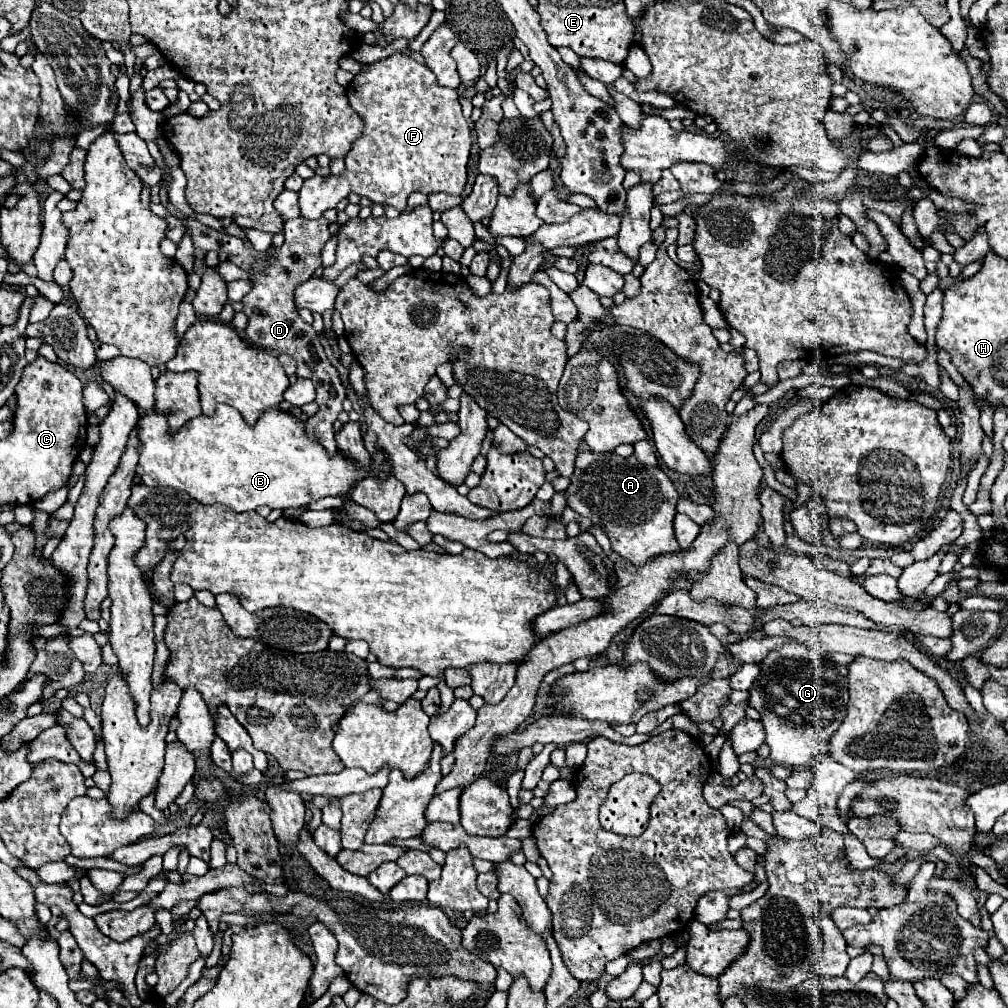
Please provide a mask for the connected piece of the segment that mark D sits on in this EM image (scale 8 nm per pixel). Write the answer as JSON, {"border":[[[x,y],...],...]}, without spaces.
{"border":[[[303,217],[291,219],[285,225],[285,243],[281,247],[271,247],[269,251],[255,251],[249,239],[243,237],[231,237],[225,233],[219,233],[211,227],[201,225],[199,221],[185,219],[187,231],[193,235],[195,249],[199,251],[221,251],[233,261],[237,267],[247,271],[253,281],[253,289],[243,297],[243,313],[249,317],[249,325],[245,329],[245,337],[251,345],[275,351],[275,353],[287,353],[297,361],[297,377],[311,379],[317,391],[317,405],[319,413],[307,419],[307,433],[309,437],[319,437],[323,441],[323,447],[329,453],[335,453],[335,433],[333,433],[333,421],[337,421],[337,415],[343,411],[341,403],[345,399],[345,387],[339,381],[337,369],[329,363],[323,345],[311,325],[307,325],[295,309],[291,309],[291,289],[299,285],[299,281],[307,281],[313,271],[321,265],[321,249],[331,239],[329,233],[329,221],[325,217],[309,221]]]}

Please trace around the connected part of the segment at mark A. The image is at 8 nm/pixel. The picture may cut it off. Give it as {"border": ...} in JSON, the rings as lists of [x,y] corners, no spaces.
{"border":[[[613,451],[579,453],[565,497],[567,505],[581,517],[599,525],[611,539],[613,551],[633,565],[643,565],[649,557],[661,553],[679,551],[679,543],[673,533],[679,495],[673,481],[657,465],[643,465],[635,455],[625,459]]]}

